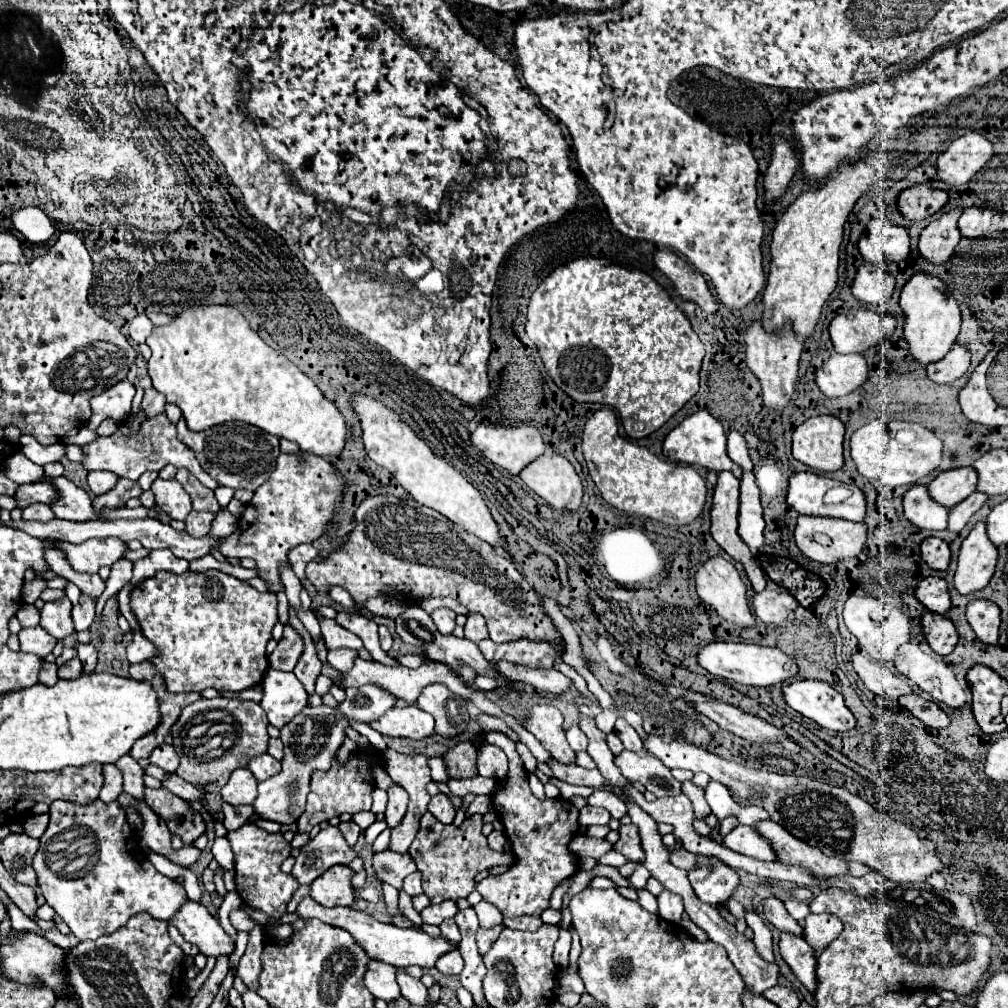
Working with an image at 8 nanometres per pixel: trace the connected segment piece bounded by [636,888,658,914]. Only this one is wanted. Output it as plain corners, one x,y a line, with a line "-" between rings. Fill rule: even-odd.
636,890
638,892
638,904
644,908
644,910
648,910
648,912
658,912
658,906
656,906
656,898
648,892
648,890

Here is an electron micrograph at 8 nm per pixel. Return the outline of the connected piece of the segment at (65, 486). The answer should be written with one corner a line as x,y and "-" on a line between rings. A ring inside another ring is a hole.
44,476
44,480
50,482
54,486
54,490
58,492
56,502
50,504
52,512
56,514
56,518
76,520
76,522
100,520
100,514
92,508
92,500
90,500
86,490
78,488
74,482
70,482
64,476
60,476
60,478

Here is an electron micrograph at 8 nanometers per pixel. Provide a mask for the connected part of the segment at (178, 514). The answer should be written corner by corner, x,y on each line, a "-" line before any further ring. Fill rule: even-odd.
156,478
150,488
156,496
156,506
170,514
174,520
186,520
192,510
188,492
176,480
162,480

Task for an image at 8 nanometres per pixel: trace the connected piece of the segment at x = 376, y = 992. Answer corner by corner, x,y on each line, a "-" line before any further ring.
380,960
368,962
368,970
364,974
364,984
372,992
374,998
382,998
386,1002
392,1002
394,998
400,998
400,986
396,982
396,966
390,966

